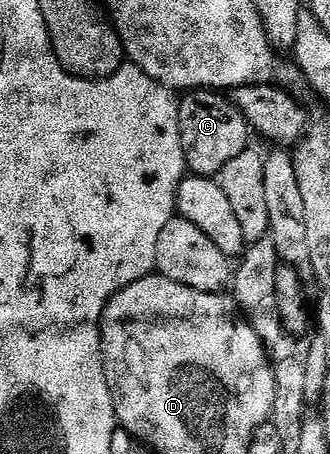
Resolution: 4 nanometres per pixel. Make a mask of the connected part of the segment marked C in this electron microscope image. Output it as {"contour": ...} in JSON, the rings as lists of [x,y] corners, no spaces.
{"contour":[[[193,90],[179,100],[179,134],[185,155],[185,167],[194,176],[220,177],[231,158],[250,147],[251,129],[232,99],[225,100],[217,90]]]}

